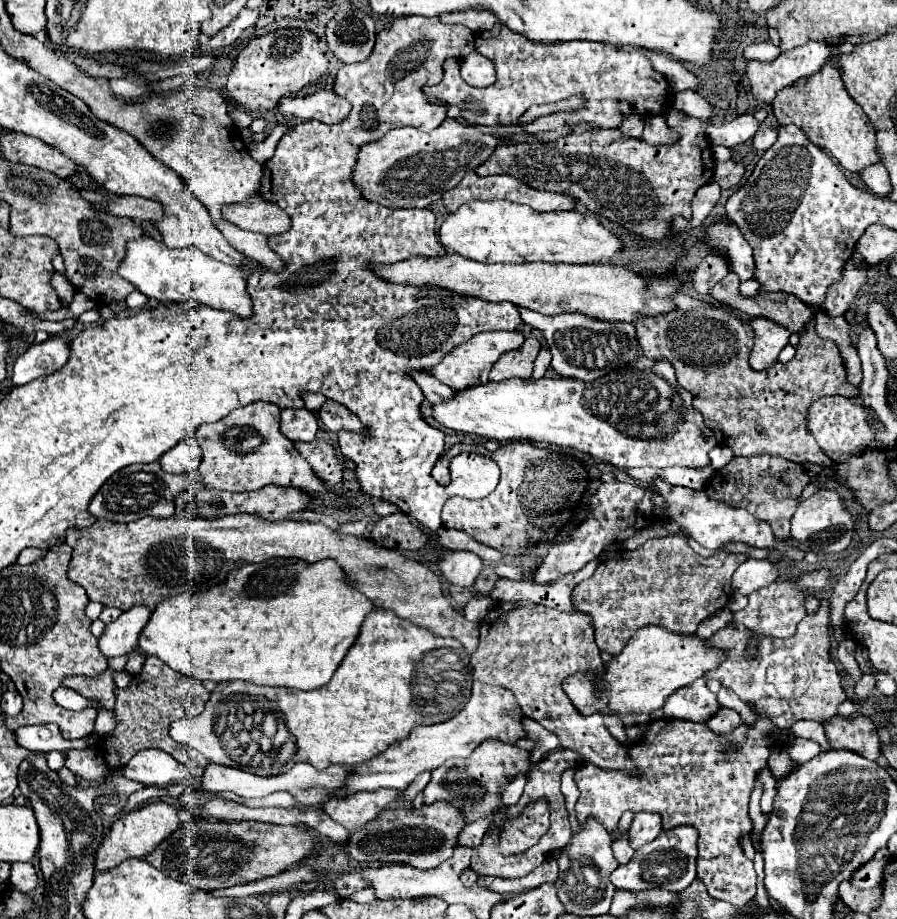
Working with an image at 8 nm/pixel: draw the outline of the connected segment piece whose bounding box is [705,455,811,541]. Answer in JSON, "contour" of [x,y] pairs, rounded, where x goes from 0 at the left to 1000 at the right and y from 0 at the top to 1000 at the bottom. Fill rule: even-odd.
{"contour":[[[862,495],[817,497],[806,510],[799,510],[793,517],[793,521],[786,530],[786,536],[793,543],[806,545],[815,552],[833,554],[842,563],[855,567],[866,587],[882,589],[880,567],[882,567],[882,563],[891,550],[891,541],[902,523],[904,523],[904,519],[895,510],[895,506],[873,499],[873,497],[862,497]]]}

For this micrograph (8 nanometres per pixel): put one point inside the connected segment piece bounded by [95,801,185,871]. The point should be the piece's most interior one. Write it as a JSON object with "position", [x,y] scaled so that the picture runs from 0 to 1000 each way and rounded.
{"position":[153,908]}

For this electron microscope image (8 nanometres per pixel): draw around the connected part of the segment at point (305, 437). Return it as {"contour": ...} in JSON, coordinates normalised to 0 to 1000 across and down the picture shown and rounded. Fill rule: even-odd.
{"contour":[[[315,445],[313,471],[324,480],[349,480],[353,471],[353,454],[342,445]]]}

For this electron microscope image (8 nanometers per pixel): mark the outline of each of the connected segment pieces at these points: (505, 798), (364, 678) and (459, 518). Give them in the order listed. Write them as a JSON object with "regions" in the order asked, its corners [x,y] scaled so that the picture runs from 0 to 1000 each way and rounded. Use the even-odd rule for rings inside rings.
{"regions":[[[[579,841],[569,854],[563,857],[559,868],[559,876],[570,877],[577,873],[588,852],[588,847],[582,845],[585,844],[582,841]]],[[[416,665],[402,680],[402,689],[382,721],[369,737],[369,741],[348,752],[320,750],[320,748],[293,748],[278,741],[249,741],[242,743],[235,761],[229,767],[229,774],[220,780],[206,780],[191,789],[191,802],[197,808],[220,815],[231,828],[264,835],[269,839],[289,841],[292,824],[284,822],[280,828],[275,819],[304,819],[308,829],[322,828],[347,830],[353,837],[365,837],[367,832],[387,832],[396,835],[420,819],[427,819],[434,811],[456,802],[458,793],[465,789],[494,786],[513,775],[523,763],[525,754],[525,724],[523,713],[516,702],[505,695],[487,693],[474,684],[463,682],[460,678],[443,671],[438,665]]],[[[509,482],[505,484],[492,502],[483,508],[483,521],[487,521],[492,528],[498,528],[498,515],[501,504],[505,497],[518,491],[530,491],[534,495],[541,495],[550,499],[559,510],[559,521],[554,532],[538,541],[538,543],[518,543],[518,541],[501,541],[494,550],[492,567],[498,576],[514,576],[521,582],[525,582],[530,589],[556,597],[561,604],[579,604],[590,593],[596,593],[599,589],[614,587],[634,565],[637,556],[643,552],[654,526],[639,526],[639,523],[652,523],[654,515],[639,497],[630,493],[616,493],[610,489],[599,489],[592,482],[563,482],[556,486],[556,491],[547,493],[534,482]]]]}

